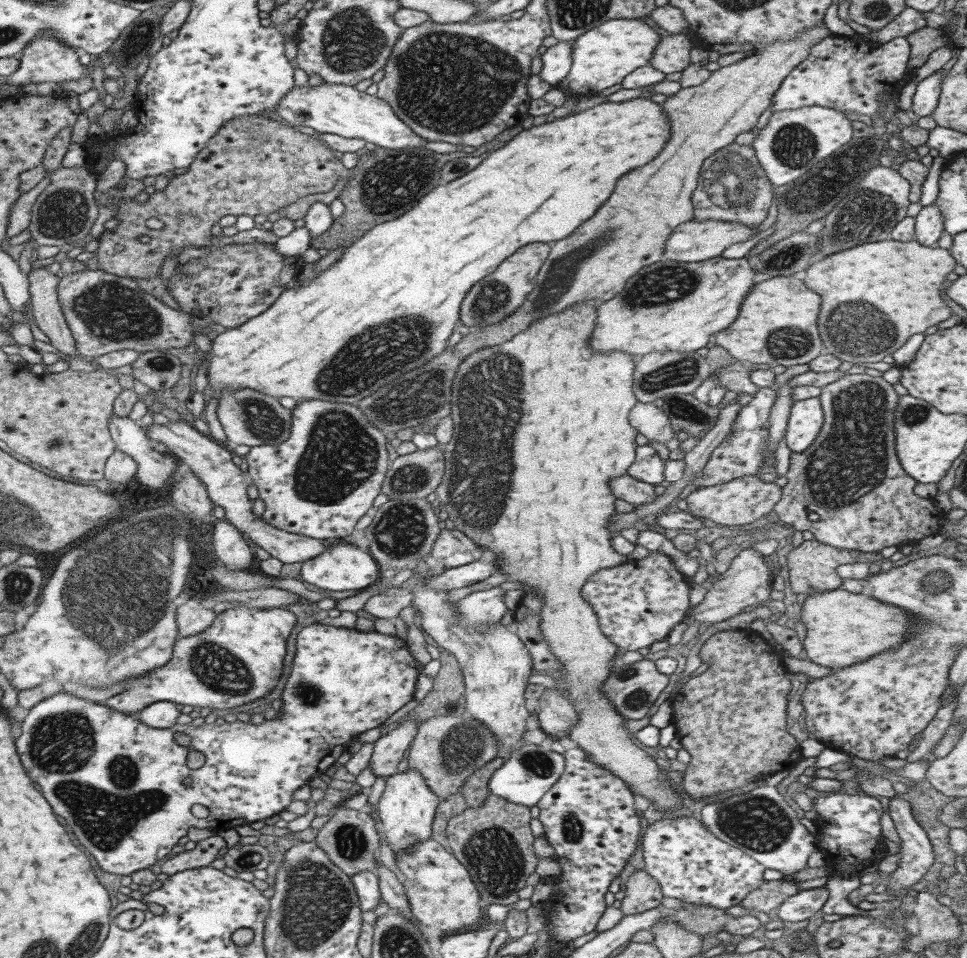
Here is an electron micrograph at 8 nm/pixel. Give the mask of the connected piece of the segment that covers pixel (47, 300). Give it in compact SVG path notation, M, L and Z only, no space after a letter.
M48 267L30 269L29 289L33 315L38 327L63 354L69 368L75 371L96 371L98 365L92 362L70 359L69 355L77 352L75 340L66 324L60 303L58 303L58 283L61 279L52 274Z

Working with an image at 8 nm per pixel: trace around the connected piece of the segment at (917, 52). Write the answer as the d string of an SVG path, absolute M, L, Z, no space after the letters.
M931 27L920 28L906 38L911 46L910 61L908 61L906 73L909 73L910 70L922 68L931 52L934 52L937 48L942 48L949 42L946 32Z

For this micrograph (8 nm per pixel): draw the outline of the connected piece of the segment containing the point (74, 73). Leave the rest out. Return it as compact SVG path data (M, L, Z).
M42 32L38 34L24 50L19 57L20 66L18 70L13 74L10 74L6 78L6 84L16 87L22 87L31 83L45 83L55 82L62 83L63 80L80 80L90 75L91 66L82 65L78 61L80 52L66 46L66 44L60 44L54 36L50 36L48 32Z

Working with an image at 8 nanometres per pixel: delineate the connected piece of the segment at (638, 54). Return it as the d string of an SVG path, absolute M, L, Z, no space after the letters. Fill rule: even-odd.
M617 18L599 24L572 41L570 73L558 88L564 95L597 95L610 86L622 83L636 68L648 65L658 42L660 34L647 19Z

